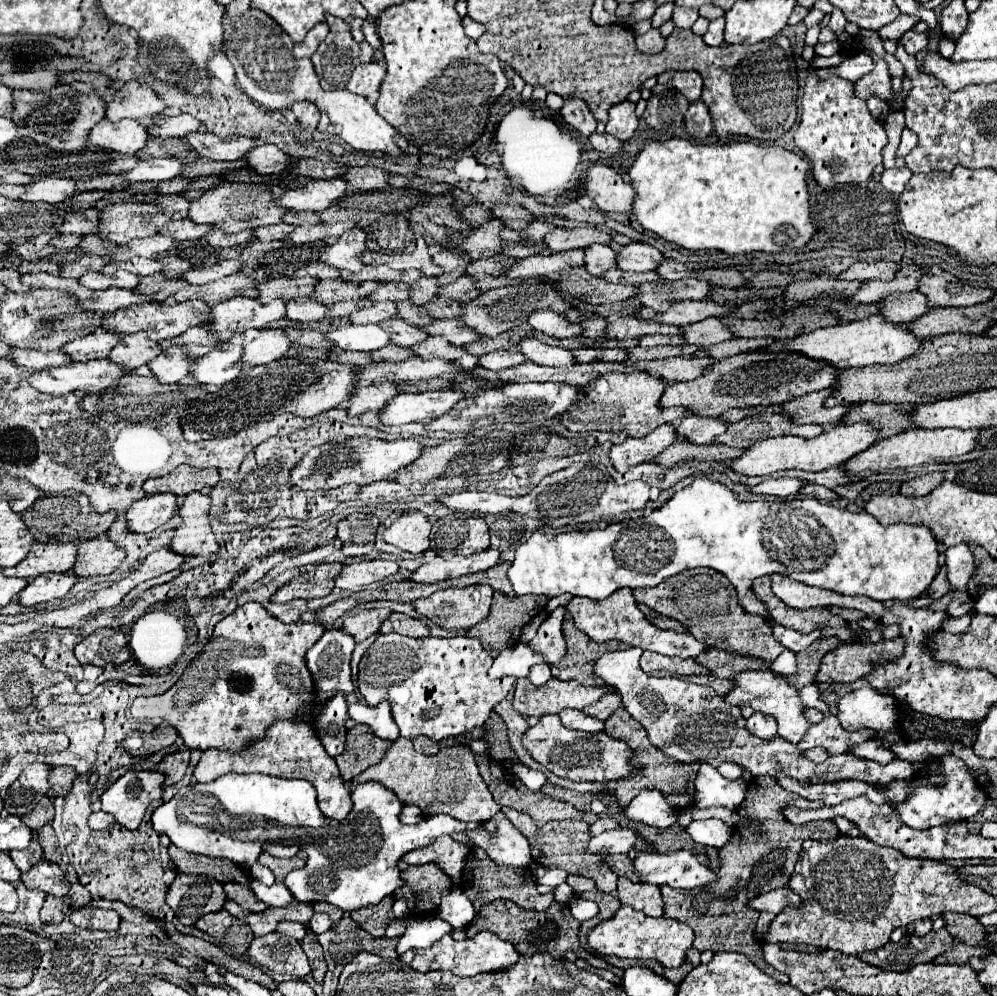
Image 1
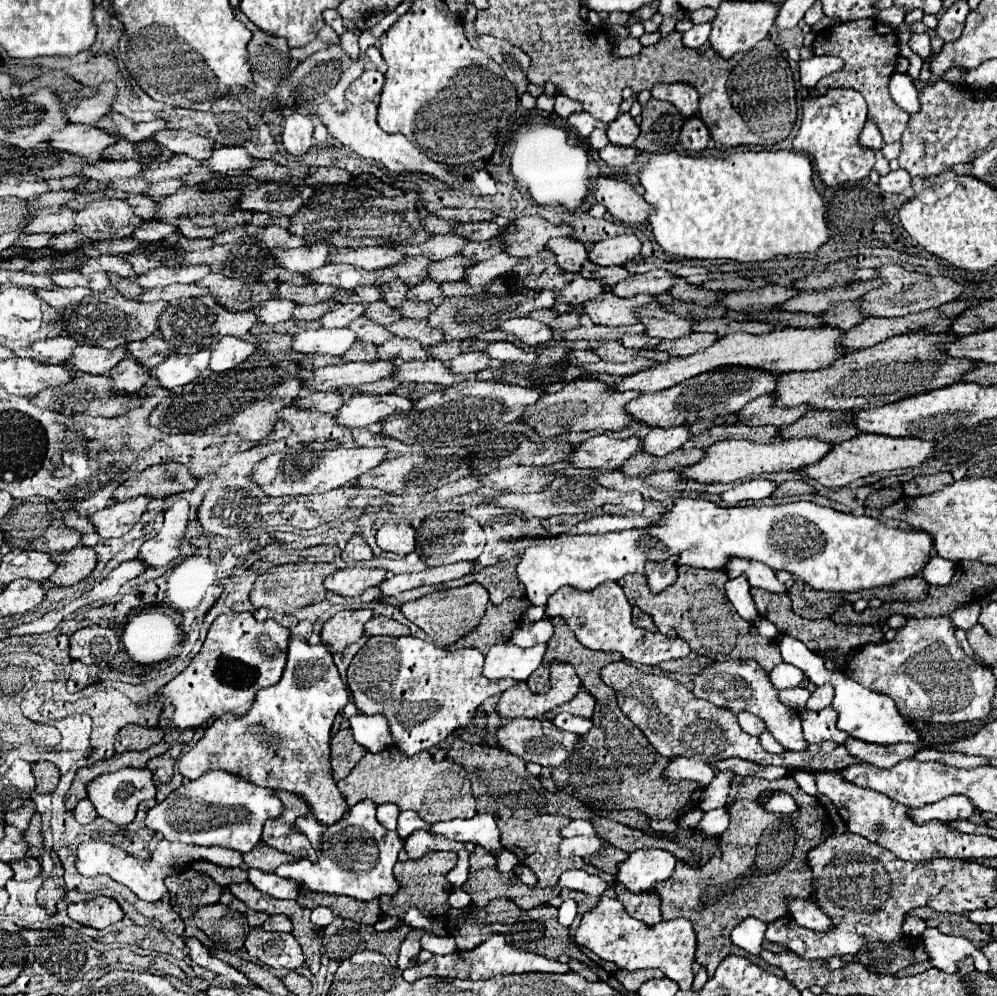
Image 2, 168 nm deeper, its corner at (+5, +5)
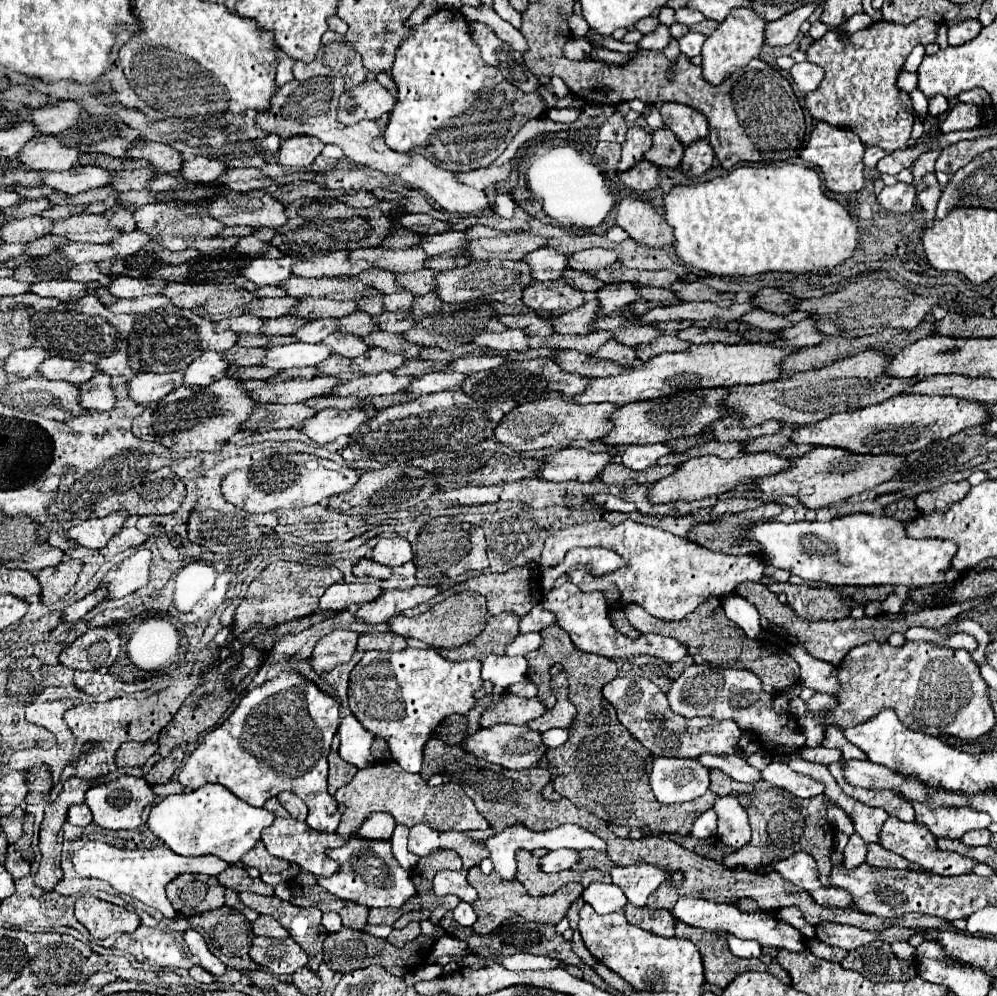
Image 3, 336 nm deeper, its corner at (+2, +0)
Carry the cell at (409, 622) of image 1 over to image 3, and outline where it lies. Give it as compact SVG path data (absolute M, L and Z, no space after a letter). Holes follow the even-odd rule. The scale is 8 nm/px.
M371 632L371 634L361 634L359 636L359 650L401 650L405 648L405 638L395 636L393 632Z

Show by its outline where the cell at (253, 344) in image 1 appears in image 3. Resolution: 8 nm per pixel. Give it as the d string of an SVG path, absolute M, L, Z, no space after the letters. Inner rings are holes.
M203 352L185 368L185 386L209 386L227 372L231 364L223 352Z

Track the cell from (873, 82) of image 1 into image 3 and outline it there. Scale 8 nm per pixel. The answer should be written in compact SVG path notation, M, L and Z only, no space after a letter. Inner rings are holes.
M921 18L915 20L909 26L901 24L891 24L891 22L873 22L869 28L859 30L849 36L839 36L839 32L831 30L823 38L815 40L813 46L807 50L807 60L821 66L825 70L825 78L819 84L817 90L809 92L805 98L805 104L809 108L809 114L817 120L829 122L829 124L841 124L849 130L853 130L865 146L879 146L887 154L895 152L897 148L905 148L907 140L911 138L911 126L913 126L913 114L907 112L901 102L899 102L899 88L897 88L897 76L903 70L903 62L909 56L911 48L921 44L935 42L937 38L937 24Z

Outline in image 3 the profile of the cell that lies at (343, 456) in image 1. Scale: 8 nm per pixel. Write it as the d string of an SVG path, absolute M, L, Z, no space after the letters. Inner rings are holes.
M275 454L259 460L245 470L233 470L223 480L223 496L227 502L249 512L271 512L279 508L303 508L325 502L333 494L347 492L359 480L359 470L349 466L325 468L315 454Z

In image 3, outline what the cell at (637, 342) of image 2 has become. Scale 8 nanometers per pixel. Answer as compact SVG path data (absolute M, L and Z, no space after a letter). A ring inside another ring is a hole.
M609 340L603 348L599 348L599 352L595 352L595 356L619 362L623 366L639 366L641 364L641 360L637 358L637 348L619 344L617 340Z

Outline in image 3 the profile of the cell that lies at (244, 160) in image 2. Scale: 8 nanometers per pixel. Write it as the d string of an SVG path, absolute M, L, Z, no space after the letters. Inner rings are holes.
M193 156L193 158L187 158L183 162L181 176L185 180L191 180L191 182L209 184L209 182L215 182L217 178L221 178L227 170L229 170L227 164L221 160L205 158L205 156Z

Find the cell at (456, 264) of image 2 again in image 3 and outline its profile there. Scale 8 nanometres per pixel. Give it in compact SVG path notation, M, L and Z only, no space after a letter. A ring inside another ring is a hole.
M423 268L423 270L417 270L417 272L401 274L399 284L403 284L405 290L411 290L417 296L423 296L423 294L435 290L435 276L437 276L435 270Z

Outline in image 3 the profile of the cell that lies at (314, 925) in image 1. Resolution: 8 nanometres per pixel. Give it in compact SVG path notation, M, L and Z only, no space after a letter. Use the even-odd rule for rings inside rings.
M327 912L327 914L323 914L321 924L325 926L327 932L339 932L339 928L341 928L341 918L339 918L335 912Z

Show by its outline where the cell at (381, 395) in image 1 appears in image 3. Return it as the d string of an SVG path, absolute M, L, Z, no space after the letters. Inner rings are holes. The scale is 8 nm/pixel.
M261 404L243 424L243 430L267 432L277 428L299 428L299 424L311 416L315 416L315 408L307 404Z

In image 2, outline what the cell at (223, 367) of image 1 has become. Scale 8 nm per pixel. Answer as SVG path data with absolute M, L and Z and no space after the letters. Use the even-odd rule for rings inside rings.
M202 349L194 355L172 355L152 369L152 377L162 389L172 389L178 385L182 387L208 369L208 355L208 349Z

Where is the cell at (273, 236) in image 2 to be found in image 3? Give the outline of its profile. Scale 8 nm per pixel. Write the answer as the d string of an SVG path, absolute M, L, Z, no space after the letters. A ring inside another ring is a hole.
M245 236L239 238L239 244L235 248L239 254L245 254L249 258L281 258L283 252L277 250L275 246L271 246L269 242L259 240L257 236Z

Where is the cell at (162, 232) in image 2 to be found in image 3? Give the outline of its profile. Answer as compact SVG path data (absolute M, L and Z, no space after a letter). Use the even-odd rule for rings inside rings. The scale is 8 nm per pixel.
M133 230L133 232L129 232L129 234L121 234L119 238L113 238L109 244L119 252L121 258L125 258L125 256L129 256L129 254L139 252L147 242L151 242L151 236L147 236L145 232Z

